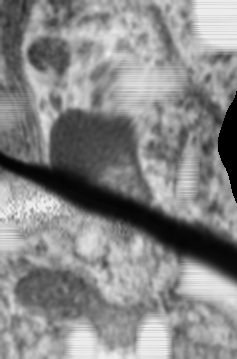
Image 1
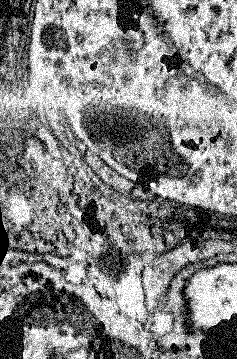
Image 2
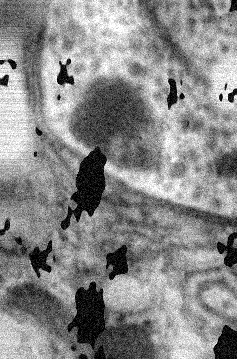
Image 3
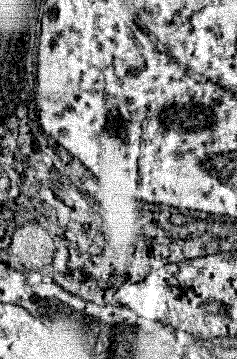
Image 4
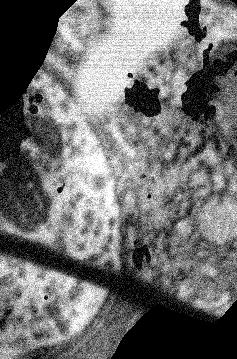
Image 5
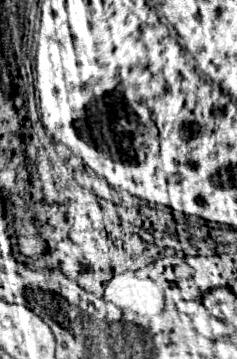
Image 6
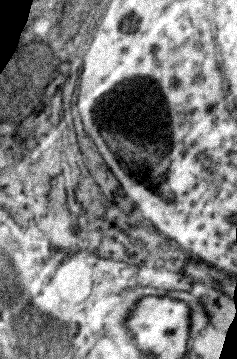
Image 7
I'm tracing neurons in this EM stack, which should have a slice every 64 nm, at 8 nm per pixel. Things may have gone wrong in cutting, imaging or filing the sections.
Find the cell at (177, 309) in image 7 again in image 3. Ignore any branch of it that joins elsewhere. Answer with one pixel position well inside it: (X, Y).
(219, 298)

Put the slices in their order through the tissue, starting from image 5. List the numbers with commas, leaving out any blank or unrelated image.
5, 4, 6, 3, 7, 2, 1

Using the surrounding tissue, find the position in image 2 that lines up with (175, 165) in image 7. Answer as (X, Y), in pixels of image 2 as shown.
(174, 140)

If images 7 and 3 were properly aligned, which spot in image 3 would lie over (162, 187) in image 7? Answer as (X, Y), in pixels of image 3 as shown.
(163, 165)

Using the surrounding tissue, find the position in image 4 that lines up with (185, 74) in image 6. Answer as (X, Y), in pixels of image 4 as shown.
(178, 76)

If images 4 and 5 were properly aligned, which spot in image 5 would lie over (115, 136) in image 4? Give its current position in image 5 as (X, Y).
(81, 242)

